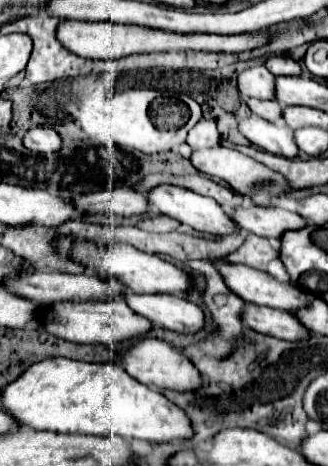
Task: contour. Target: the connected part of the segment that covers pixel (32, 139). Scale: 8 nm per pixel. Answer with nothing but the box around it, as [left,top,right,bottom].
[22,127,60,153]

